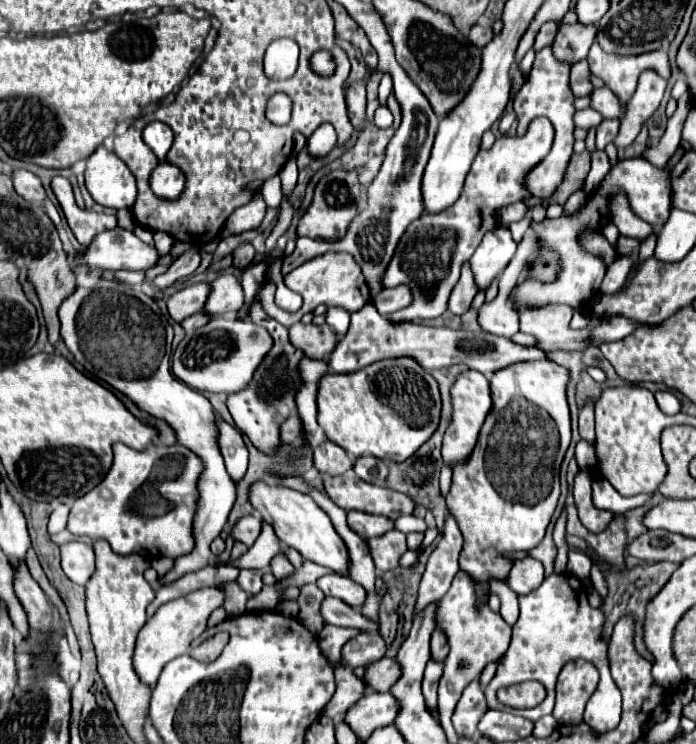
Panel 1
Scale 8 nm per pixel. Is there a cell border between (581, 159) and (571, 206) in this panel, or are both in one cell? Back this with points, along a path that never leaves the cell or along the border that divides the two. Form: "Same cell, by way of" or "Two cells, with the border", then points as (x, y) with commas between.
Two cells, with the border (564, 205), (567, 202), (568, 198), (570, 197), (570, 195), (572, 195), (576, 191), (583, 189)

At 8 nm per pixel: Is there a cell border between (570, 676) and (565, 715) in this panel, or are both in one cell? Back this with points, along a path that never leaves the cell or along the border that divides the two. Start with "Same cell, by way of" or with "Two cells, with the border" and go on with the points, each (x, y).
Same cell, by way of (570, 697)

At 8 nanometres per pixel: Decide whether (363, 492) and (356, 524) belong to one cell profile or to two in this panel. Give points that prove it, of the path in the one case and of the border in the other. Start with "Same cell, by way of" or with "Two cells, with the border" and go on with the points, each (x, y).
Two cells, with the border (348, 513), (352, 512), (353, 510), (368, 512), (369, 514), (386, 516), (387, 518), (393, 519), (394, 521)

